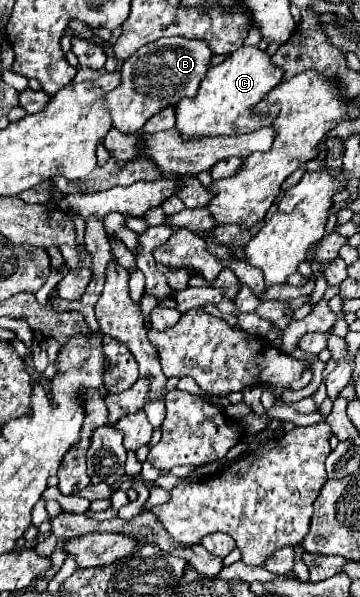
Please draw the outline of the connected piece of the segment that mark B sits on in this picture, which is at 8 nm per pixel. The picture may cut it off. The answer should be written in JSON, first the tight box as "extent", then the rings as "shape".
{"extent":[103,37,213,133],"shape":[[[161,37],[137,49],[121,67],[121,83],[103,95],[103,103],[121,133],[141,131],[143,123],[163,107],[175,105],[183,97],[195,97],[201,79],[211,67],[213,51],[203,39]]]}

